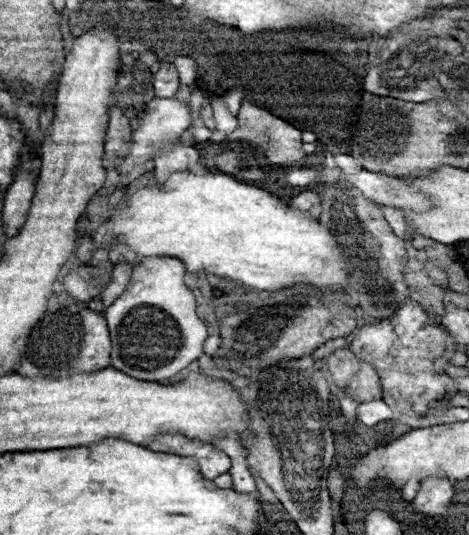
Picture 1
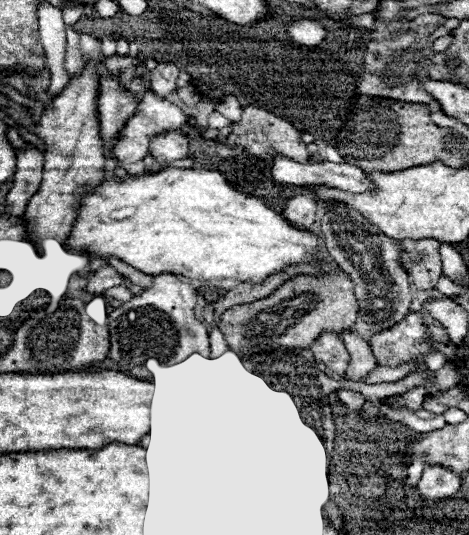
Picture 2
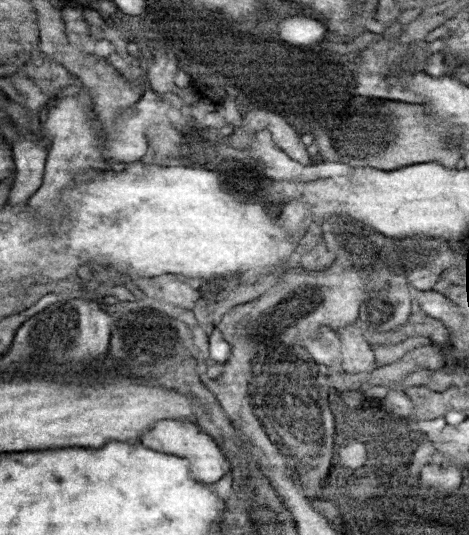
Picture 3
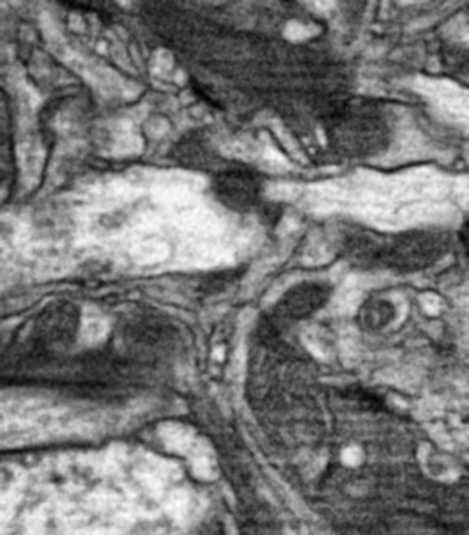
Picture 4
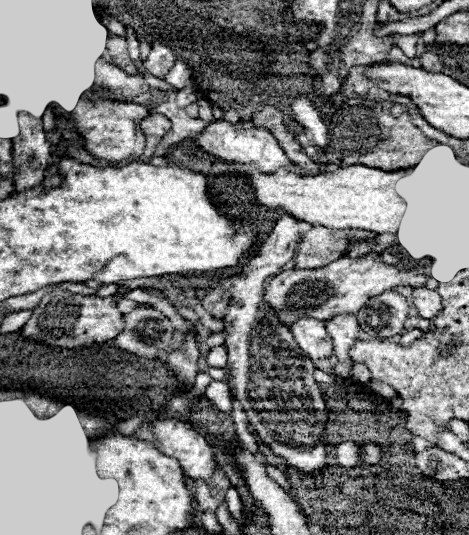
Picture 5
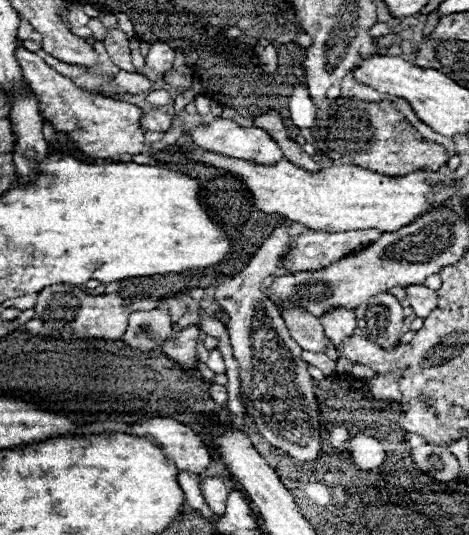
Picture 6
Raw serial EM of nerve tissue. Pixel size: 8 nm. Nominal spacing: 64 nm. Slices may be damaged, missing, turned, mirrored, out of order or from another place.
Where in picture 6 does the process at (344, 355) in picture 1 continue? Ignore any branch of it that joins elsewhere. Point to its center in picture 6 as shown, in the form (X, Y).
(306, 329)

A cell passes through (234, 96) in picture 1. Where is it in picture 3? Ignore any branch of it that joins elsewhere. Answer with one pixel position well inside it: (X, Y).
(228, 112)

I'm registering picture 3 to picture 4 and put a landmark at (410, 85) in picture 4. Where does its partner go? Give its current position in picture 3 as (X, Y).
(410, 85)

